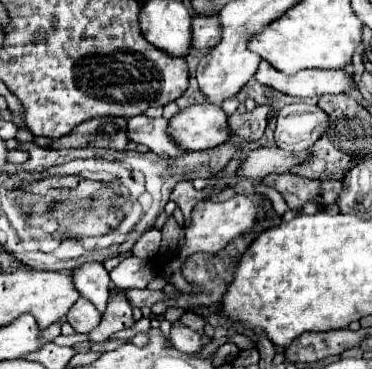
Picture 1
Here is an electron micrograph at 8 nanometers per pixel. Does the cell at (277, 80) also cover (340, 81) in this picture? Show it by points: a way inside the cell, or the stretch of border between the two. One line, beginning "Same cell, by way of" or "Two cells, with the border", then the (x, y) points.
Same cell, by way of (308, 84)

